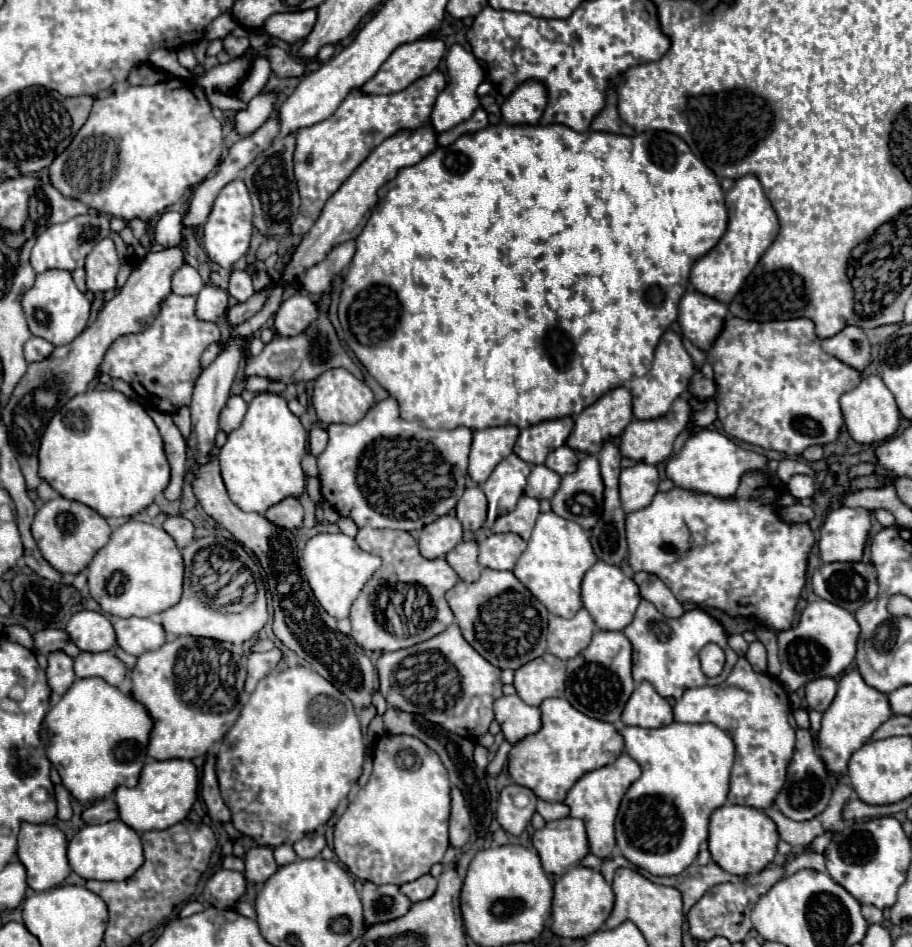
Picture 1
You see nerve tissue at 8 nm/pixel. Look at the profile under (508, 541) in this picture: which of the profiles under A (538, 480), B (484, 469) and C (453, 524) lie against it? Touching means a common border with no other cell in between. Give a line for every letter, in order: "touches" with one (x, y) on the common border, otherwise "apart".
A: apart
B: apart
C: apart

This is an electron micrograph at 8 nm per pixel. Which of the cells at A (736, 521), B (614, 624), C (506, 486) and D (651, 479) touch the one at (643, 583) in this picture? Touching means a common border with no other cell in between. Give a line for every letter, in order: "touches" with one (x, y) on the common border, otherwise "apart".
A: touches (662, 582)
B: touches (636, 585)
C: apart
D: apart

